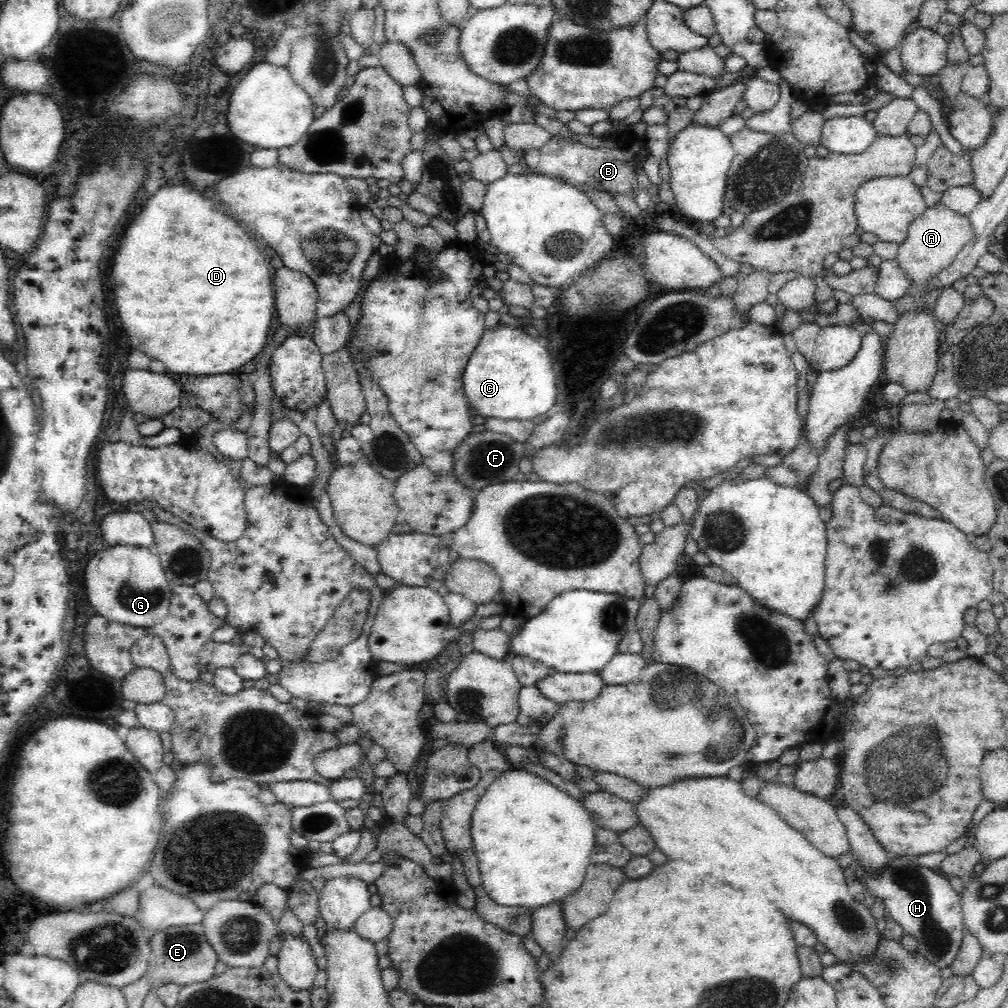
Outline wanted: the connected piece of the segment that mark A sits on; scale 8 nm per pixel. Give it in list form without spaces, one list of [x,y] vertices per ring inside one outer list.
[[[941,200],[933,206],[925,206],[908,226],[908,234],[904,242],[898,244],[894,259],[900,269],[912,279],[911,290],[908,295],[924,296],[930,289],[928,283],[941,273],[962,250],[962,247],[972,238],[972,225],[969,218],[950,210]]]

